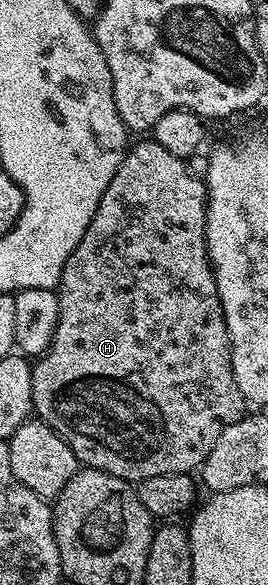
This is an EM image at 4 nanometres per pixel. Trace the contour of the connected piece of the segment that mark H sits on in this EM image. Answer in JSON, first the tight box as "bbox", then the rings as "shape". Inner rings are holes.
{"bbox":[32,141,248,485],"shape":[[[153,141],[138,143],[135,147],[133,144],[126,154],[123,155],[122,163],[116,169],[112,181],[108,181],[108,189],[104,189],[104,197],[100,197],[100,205],[88,225],[88,229],[84,229],[84,237],[80,237],[80,245],[76,245],[76,249],[72,249],[72,257],[68,257],[68,261],[64,261],[64,269],[60,273],[60,281],[56,288],[58,296],[58,324],[48,349],[43,355],[37,356],[36,362],[32,367],[33,414],[41,419],[43,423],[47,423],[60,437],[64,437],[64,441],[70,446],[72,453],[78,458],[82,467],[95,467],[104,473],[112,473],[112,477],[125,479],[131,485],[137,485],[148,477],[160,477],[164,473],[197,472],[201,468],[203,461],[208,457],[208,453],[212,453],[212,445],[216,445],[216,440],[220,437],[220,433],[224,433],[224,429],[228,429],[228,425],[232,425],[244,418],[248,411],[246,398],[240,393],[240,389],[236,385],[236,377],[232,373],[232,353],[230,352],[228,329],[224,321],[224,309],[220,305],[220,297],[216,289],[214,271],[210,267],[210,259],[206,256],[206,185],[199,176],[197,179],[186,167],[189,167],[187,160],[168,153],[168,149],[164,149],[164,145]]]}

